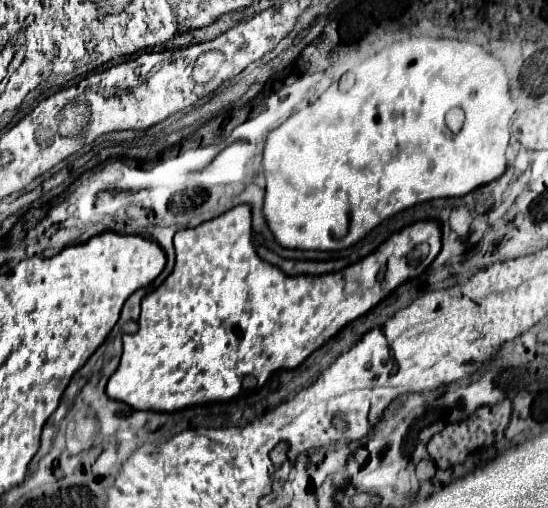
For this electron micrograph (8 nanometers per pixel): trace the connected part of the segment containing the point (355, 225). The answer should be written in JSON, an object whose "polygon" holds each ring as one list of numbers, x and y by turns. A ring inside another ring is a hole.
{"polygon":[[412,37,406,41,398,41,378,51,376,55,368,57,358,67,354,67,348,73,348,77,334,81,312,105,294,113,288,121,284,121,278,129,270,133,266,147,264,147,264,161,262,161,262,169,266,177,264,217,268,221,268,227,274,233,274,239,282,247,338,251,338,249,352,247,354,243,364,239,374,227,378,227,382,221,386,221,388,217,412,205,418,205,430,199,438,199,438,197,464,197,470,191,474,191,476,187,492,183,506,171,508,161,504,159,504,153,510,141,510,125,514,121,514,115,516,115,516,103,512,101,512,95,510,95,510,81,508,81,504,63,498,57,494,57,492,53,484,51,480,45,458,41,458,39,430,39,430,37],[454,107,462,107,466,113,466,121,460,133,450,133,450,129,444,123,444,115]]}

